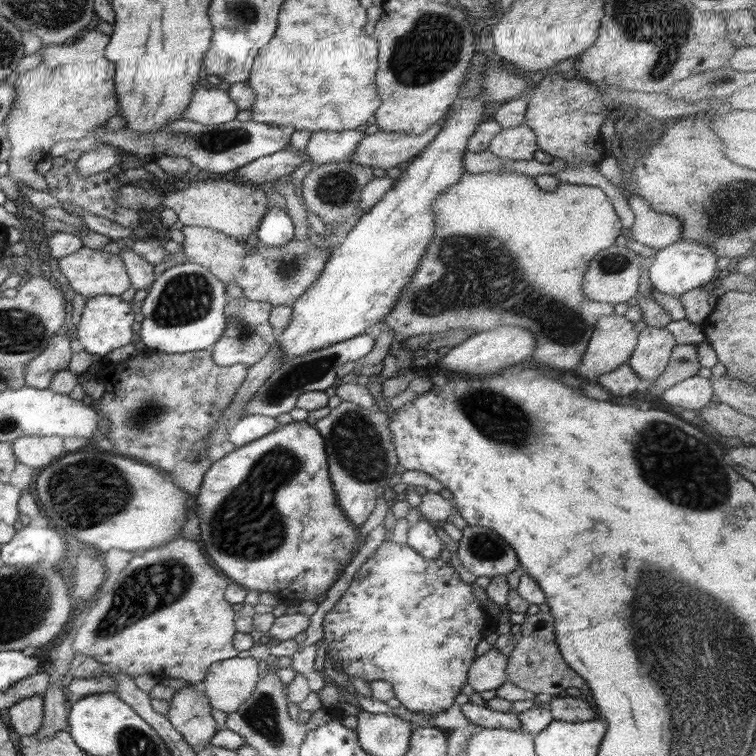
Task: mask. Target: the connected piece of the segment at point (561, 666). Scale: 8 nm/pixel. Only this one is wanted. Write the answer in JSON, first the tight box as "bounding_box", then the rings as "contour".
{"bounding_box":[505,612,584,698],"contour":[[[537,612],[533,616],[526,615],[521,626],[521,638],[515,643],[514,650],[507,657],[505,666],[506,682],[534,692],[539,698],[559,697],[564,694],[566,688],[579,688],[583,686],[584,681],[571,669],[564,664],[564,660],[560,655],[559,649],[556,646],[554,638],[554,621],[550,614],[545,612]]]}

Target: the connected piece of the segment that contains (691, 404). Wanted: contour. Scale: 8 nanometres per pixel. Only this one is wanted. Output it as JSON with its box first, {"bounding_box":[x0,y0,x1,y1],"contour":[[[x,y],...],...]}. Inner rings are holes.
{"bounding_box":[661,375,713,410],"contour":[[[698,375],[684,378],[661,392],[662,399],[672,407],[684,410],[701,410],[713,396],[709,378]]]}

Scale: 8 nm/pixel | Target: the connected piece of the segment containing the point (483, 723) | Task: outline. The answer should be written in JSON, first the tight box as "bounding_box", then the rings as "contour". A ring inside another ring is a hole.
{"bounding_box":[461,702,520,730],"contour":[[[465,702],[465,704],[461,704],[461,713],[469,724],[478,729],[505,728],[505,730],[520,730],[519,719],[513,711],[504,713],[487,706],[473,704],[473,702]]]}

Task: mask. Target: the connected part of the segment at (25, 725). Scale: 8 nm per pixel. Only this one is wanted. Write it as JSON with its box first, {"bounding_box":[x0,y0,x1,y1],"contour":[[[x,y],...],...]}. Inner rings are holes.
{"bounding_box":[7,696,44,736],"contour":[[[29,696],[23,700],[17,700],[12,704],[7,712],[9,716],[9,724],[17,735],[30,736],[35,735],[41,726],[44,700],[42,696]]]}

